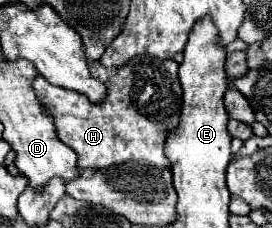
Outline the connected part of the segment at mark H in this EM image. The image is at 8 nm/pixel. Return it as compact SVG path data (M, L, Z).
M133 58L133 62L127 62L125 66L119 66L117 70L105 70L105 66L101 66L99 60L93 60L91 74L99 78L107 88L105 100L99 104L91 104L79 92L53 86L41 76L33 80L33 90L37 94L37 100L43 104L47 116L53 118L53 126L61 142L65 142L77 152L79 168L109 168L113 164L129 162L129 160L143 160L143 162L163 168L163 166L169 166L169 160L163 154L167 130L177 126L179 112L181 112L181 86L177 78L177 68L179 64L175 60Z

